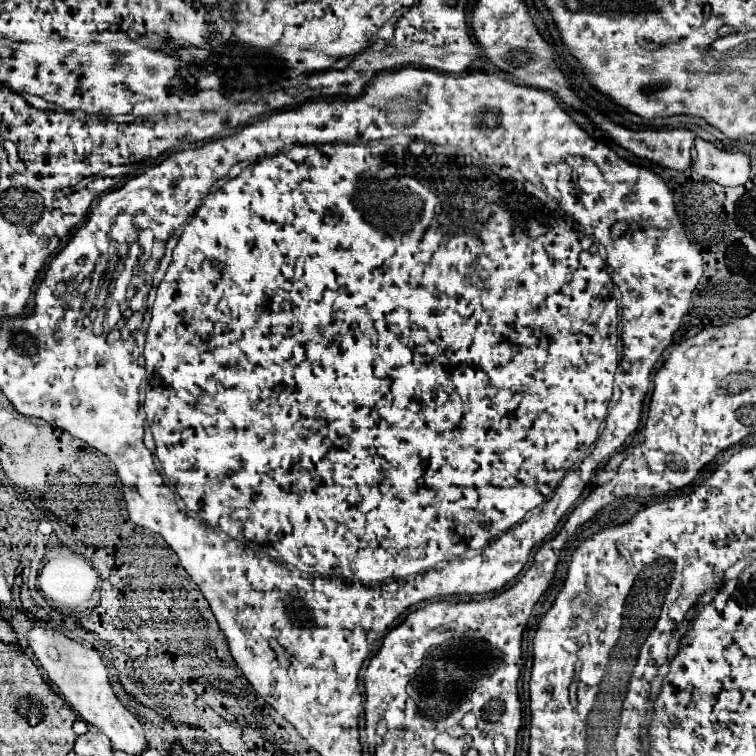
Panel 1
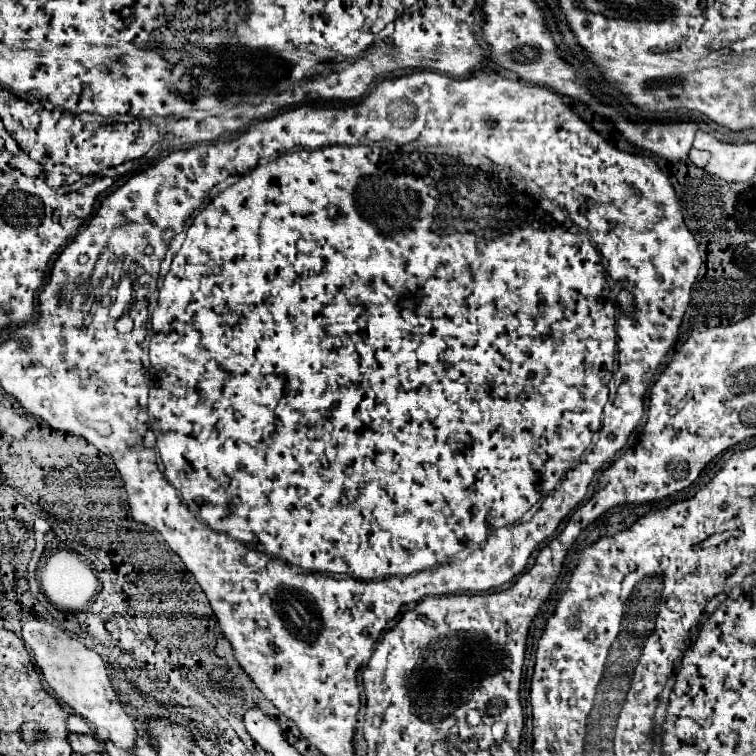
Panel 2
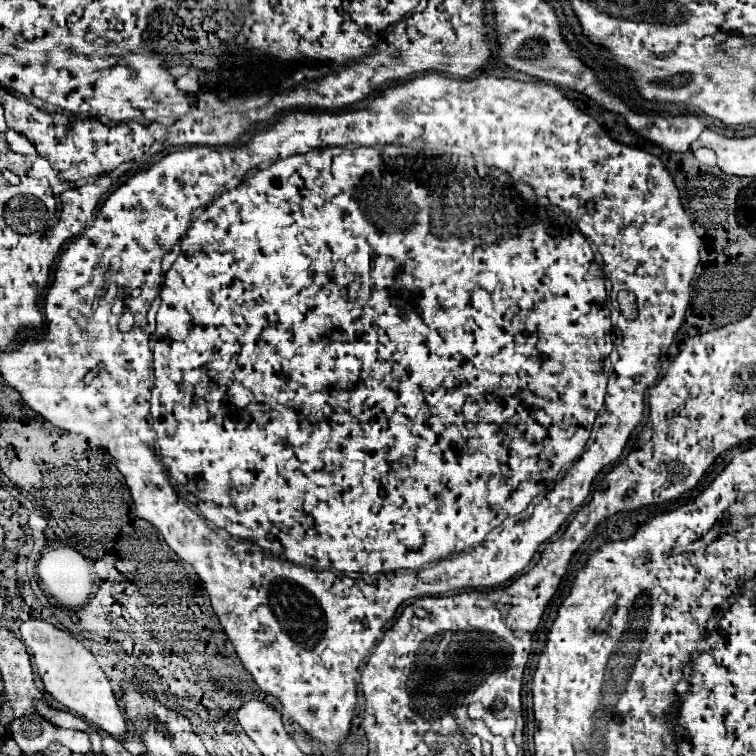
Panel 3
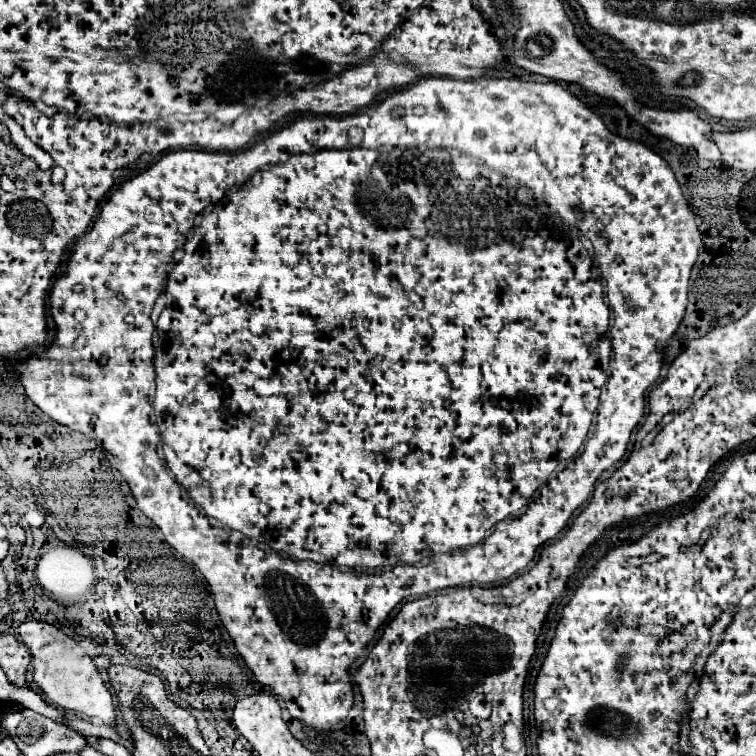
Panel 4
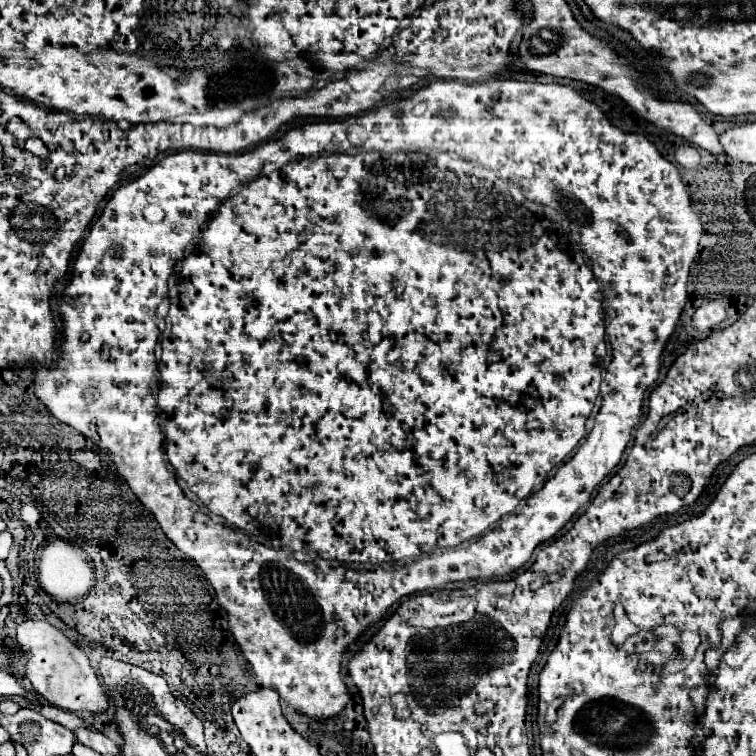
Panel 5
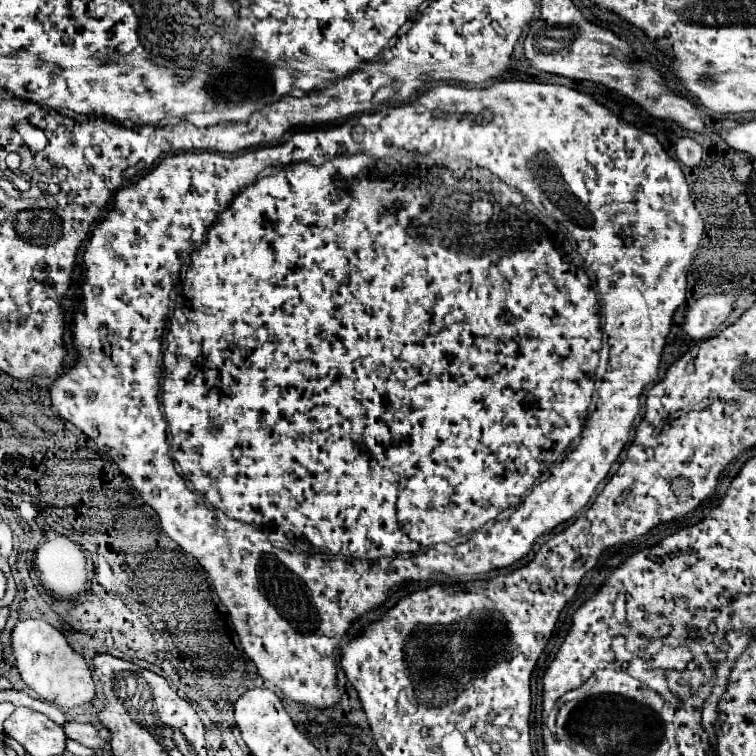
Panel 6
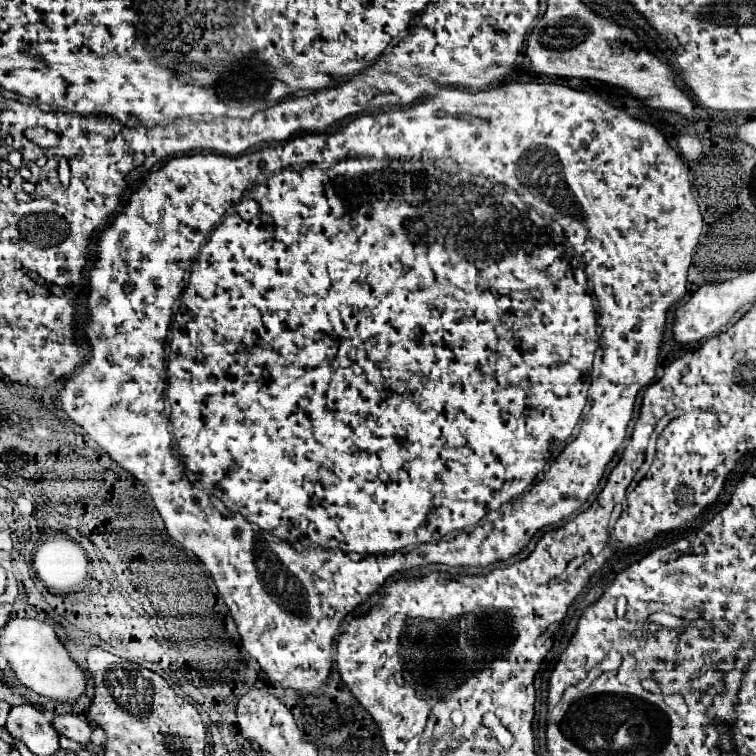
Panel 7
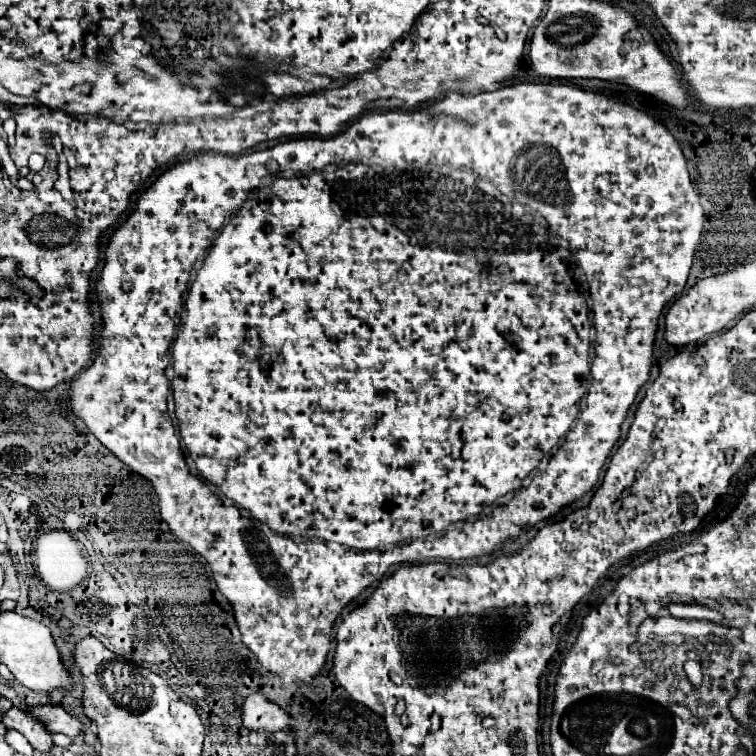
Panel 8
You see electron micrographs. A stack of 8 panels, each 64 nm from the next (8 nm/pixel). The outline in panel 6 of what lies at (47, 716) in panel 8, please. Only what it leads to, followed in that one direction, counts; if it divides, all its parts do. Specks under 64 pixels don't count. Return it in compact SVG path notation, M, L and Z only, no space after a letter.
M68 722L64 724L66 734L70 736L70 740L76 740L92 750L104 750L106 742L98 736L98 730L92 724L80 724L80 722Z

